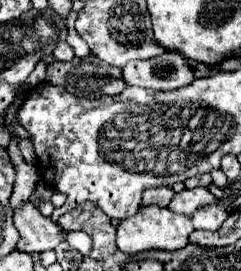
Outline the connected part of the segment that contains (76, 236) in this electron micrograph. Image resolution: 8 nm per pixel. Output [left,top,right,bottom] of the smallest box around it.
[65,231,91,255]

